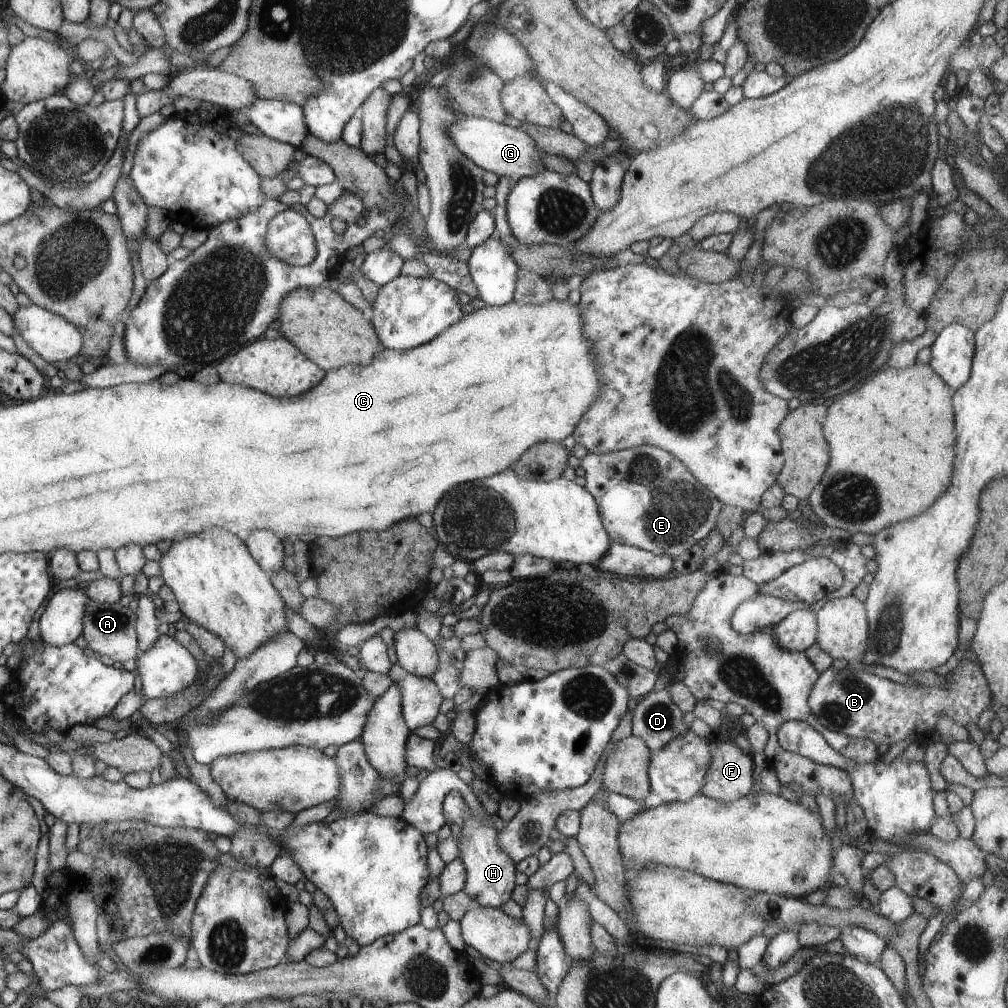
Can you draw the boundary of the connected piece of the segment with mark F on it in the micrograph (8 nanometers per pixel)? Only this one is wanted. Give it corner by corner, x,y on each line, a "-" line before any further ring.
716,743
700,794
733,803
752,792
754,762
735,743

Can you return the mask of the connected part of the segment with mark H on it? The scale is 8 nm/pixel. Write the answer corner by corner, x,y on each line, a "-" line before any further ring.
469,810
466,821
461,825
463,832
457,841
460,858
466,869
466,882
464,890
468,896
480,906
501,909
501,906
511,899
512,890
516,886
516,867
513,860
500,848
497,830
492,826
482,826
479,819

